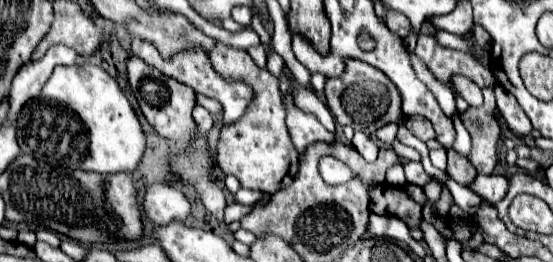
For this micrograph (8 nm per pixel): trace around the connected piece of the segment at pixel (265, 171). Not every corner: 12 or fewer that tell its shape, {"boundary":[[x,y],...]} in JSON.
{"boundary":[[216,44],[212,68],[254,98],[220,130],[224,174],[278,192],[298,172],[278,78]]}

